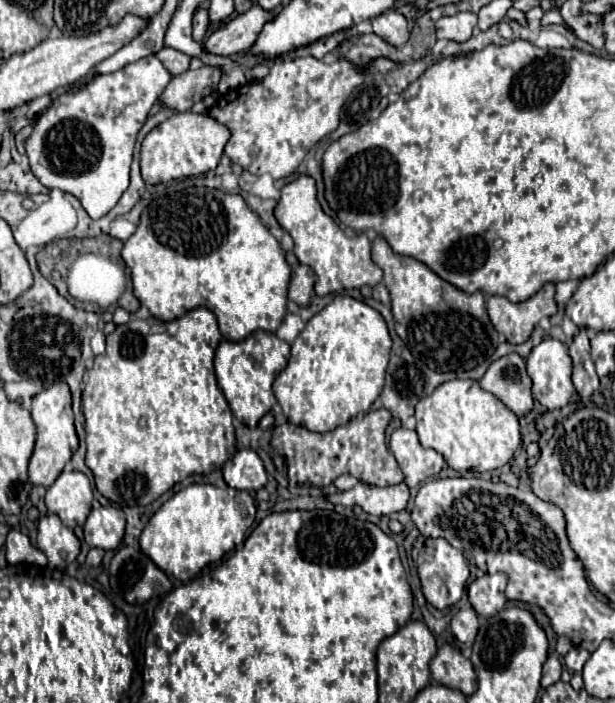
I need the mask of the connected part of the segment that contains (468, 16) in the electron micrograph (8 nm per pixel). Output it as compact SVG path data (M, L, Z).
M467 11L451 17L441 17L435 23L435 27L437 27L437 39L449 39L461 43L473 35L473 29L477 27L477 15Z

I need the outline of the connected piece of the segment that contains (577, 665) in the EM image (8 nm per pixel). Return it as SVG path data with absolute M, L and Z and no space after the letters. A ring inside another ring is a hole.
M573 647L573 649L569 649L569 653L565 655L565 665L567 665L567 669L571 671L571 673L581 673L581 669L583 669L583 665L585 665L585 661L589 659L589 651L585 651L585 649L577 649L577 647Z

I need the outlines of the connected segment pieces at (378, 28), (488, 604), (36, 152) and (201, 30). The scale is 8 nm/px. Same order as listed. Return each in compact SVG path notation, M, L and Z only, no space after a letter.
M389 9L381 15L377 15L373 19L373 31L385 39L387 43L399 47L403 43L407 43L409 39L409 27L407 27L407 19L403 17L403 13L399 13L397 9Z
M495 573L495 575L485 575L477 577L469 587L469 603L481 617L493 617L497 615L507 599L505 599L505 589L507 586L507 575L505 573Z
M149 55L131 65L125 65L115 73L95 77L87 87L75 93L57 95L49 111L33 123L33 133L25 143L35 177L47 189L61 189L75 195L91 219L105 217L129 187L129 167L133 159L135 137L169 81L171 73L155 55Z
M197 9L193 15L193 39L197 43L203 41L205 31L209 27L209 17L207 17L207 9Z

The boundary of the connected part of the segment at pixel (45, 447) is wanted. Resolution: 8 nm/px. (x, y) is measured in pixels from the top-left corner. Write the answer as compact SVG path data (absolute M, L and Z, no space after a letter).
M55 383L47 389L43 389L39 395L33 397L33 407L31 407L31 417L37 427L37 443L33 457L29 461L29 481L33 485L43 485L51 487L67 461L73 455L71 447L77 447L77 433L73 425L73 411L71 411L71 393L67 383Z

